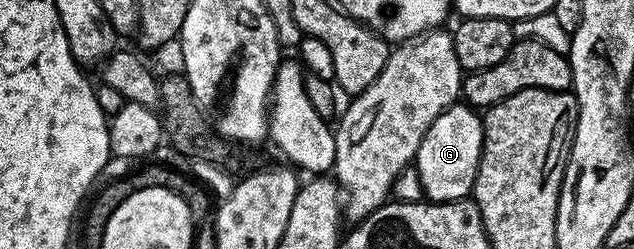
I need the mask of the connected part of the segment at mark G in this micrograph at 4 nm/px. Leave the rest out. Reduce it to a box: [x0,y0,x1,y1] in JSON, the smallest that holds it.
[414,103,484,203]

